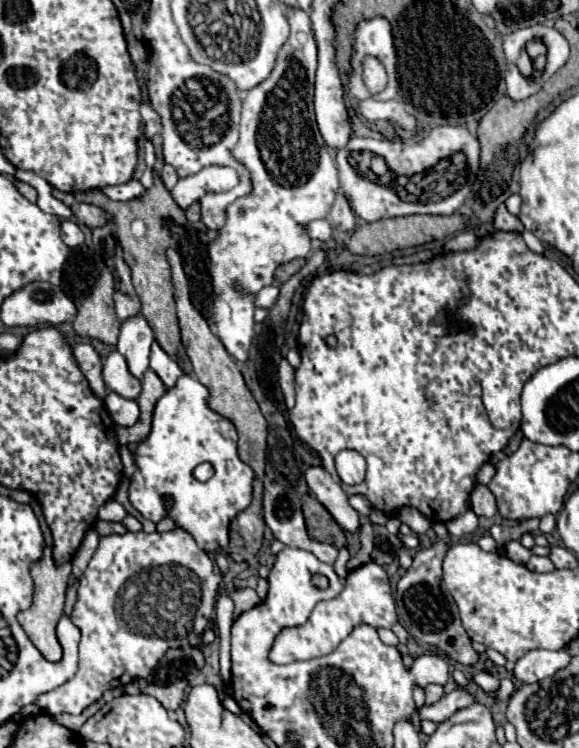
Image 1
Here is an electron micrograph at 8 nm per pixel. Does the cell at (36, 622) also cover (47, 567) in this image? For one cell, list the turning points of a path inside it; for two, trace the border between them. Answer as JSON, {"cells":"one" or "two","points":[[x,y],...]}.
{"cells":"one","points":[[46,596]]}

